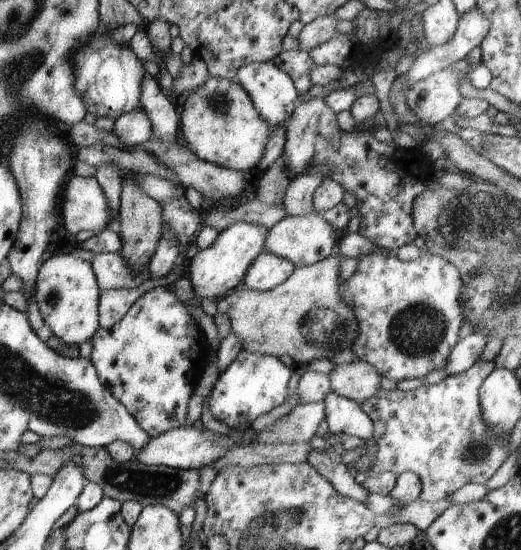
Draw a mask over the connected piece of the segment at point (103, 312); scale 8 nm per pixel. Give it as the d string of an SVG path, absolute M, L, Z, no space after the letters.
M181 252L176 259L176 268L166 276L158 280L144 280L140 286L134 289L109 289L102 290L100 298L100 327L104 329L113 328L132 309L132 306L139 301L140 296L158 287L166 287L176 282L185 272L185 264L188 256Z

